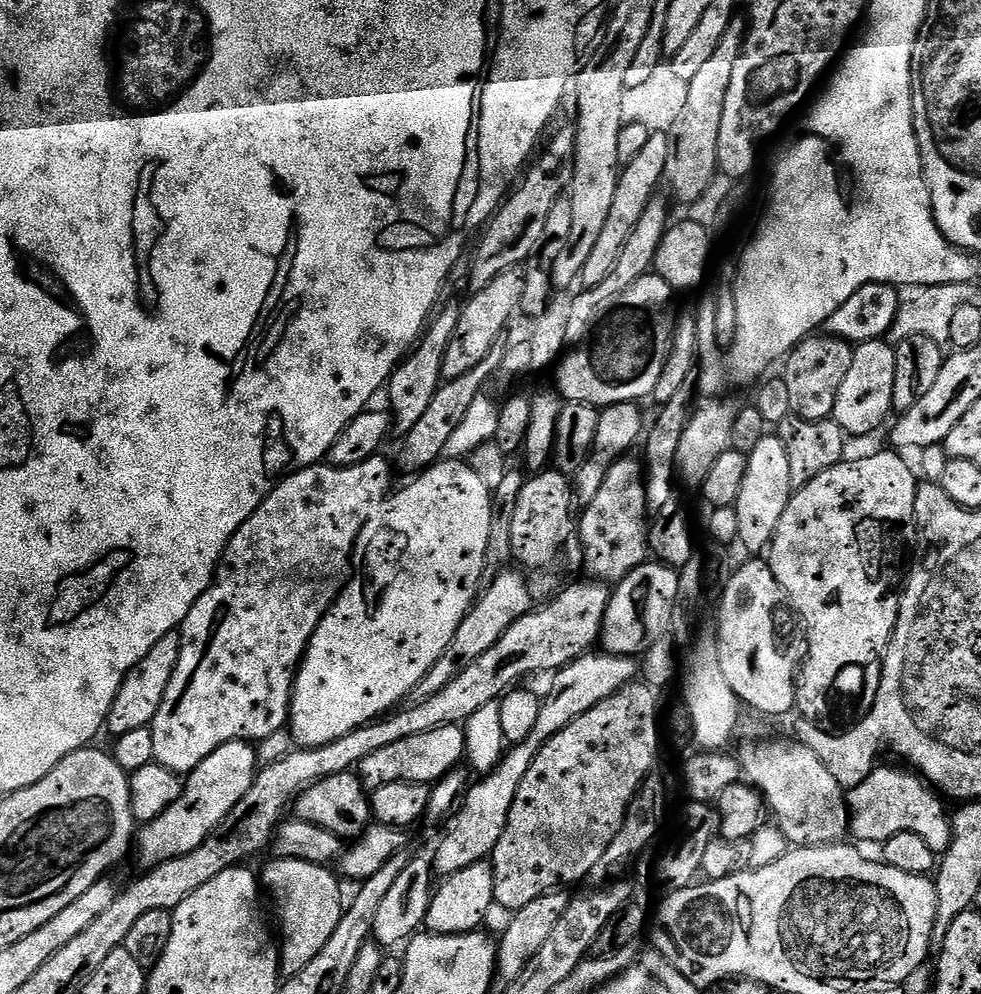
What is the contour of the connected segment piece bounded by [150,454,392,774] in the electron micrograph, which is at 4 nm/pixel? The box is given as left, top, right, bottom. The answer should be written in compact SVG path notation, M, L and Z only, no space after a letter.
M380 454L371 456L366 462L358 462L358 466L336 468L333 464L321 462L310 468L298 468L295 472L289 472L277 483L274 491L260 503L258 510L254 510L254 514L250 514L250 518L246 518L246 522L238 526L238 530L224 548L214 582L201 594L198 602L194 602L190 614L178 629L180 634L178 666L174 670L174 678L170 678L170 686L166 686L166 698L162 698L162 706L158 706L158 714L150 725L154 738L155 763L166 766L166 770L171 772L187 774L196 769L206 758L210 758L210 754L214 754L218 746L226 746L226 742L235 740L259 742L270 738L270 734L285 731L288 724L288 710L292 706L292 683L296 680L296 669L304 658L304 652L308 649L314 630L322 622L328 608L336 601L341 588L346 583L354 545L360 537L360 531L368 525L374 515L372 507L380 499L383 501L389 495L388 487L392 484L392 468L382 457L383 455Z

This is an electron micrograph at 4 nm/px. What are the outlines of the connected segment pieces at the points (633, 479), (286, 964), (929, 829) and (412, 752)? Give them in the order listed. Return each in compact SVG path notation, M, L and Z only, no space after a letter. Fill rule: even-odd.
M629 454L624 457L623 460L614 462L614 466L610 466L610 470L606 474L606 478L602 481L602 486L598 486L598 494L594 494L594 498L589 504L583 505L582 511L584 513L579 513L578 516L578 540L580 536L580 552L584 555L584 568L589 577L593 580L598 580L601 582L619 582L624 579L624 577L629 576L639 564L645 563L646 557L649 555L648 545L646 543L646 512L644 516L644 508L646 509L646 501L644 498L644 469L642 467L641 461L639 459L635 460L635 455Z
M272 858L264 873L259 873L258 880L267 895L268 892L272 895L276 916L280 919L280 936L284 939L278 944L281 973L285 977L293 976L306 970L308 963L314 962L322 946L330 942L330 934L338 930L338 922L346 907L346 896L340 893L341 881L331 867L279 858Z
M877 766L861 784L850 789L846 801L851 835L853 837L856 835L860 840L883 842L894 838L894 834L913 832L918 834L918 838L922 838L926 842L926 846L930 846L930 850L943 854L952 841L952 822L949 809L944 809L943 802L945 803L945 801L919 775L913 774L911 771L908 772L899 772L896 768Z
M459 724L438 726L438 730L426 730L426 734L414 734L414 738L402 738L402 742L393 742L382 750L375 751L358 765L358 776L365 789L371 790L378 786L386 786L390 782L410 782L411 784L435 784L443 776L457 767L456 764L465 759L464 729Z

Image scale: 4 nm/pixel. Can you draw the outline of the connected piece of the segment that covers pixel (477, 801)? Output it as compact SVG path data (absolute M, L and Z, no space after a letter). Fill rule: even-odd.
M603 650L589 651L559 669L551 677L552 689L546 694L543 693L538 710L538 722L534 722L534 728L530 730L524 743L511 745L500 759L500 765L493 772L481 775L477 779L480 781L465 791L454 815L447 821L448 829L436 848L435 871L441 877L446 877L457 872L459 868L487 861L498 838L502 838L502 830L506 826L510 806L518 794L518 786L522 778L526 778L526 770L530 770L530 762L534 762L542 745L554 734L570 726L570 722L598 706L598 702L610 698L618 690L633 683L637 676L638 664L633 657L612 656Z

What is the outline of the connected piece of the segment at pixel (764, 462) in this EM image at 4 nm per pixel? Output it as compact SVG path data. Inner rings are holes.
M766 434L752 452L747 453L746 478L742 478L742 490L738 490L738 498L734 505L738 514L737 541L752 551L760 554L771 545L774 534L778 530L778 522L782 522L782 514L786 514L786 506L794 491L790 482L790 465L786 459L786 450L780 437Z

